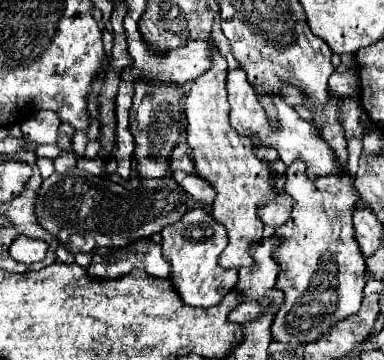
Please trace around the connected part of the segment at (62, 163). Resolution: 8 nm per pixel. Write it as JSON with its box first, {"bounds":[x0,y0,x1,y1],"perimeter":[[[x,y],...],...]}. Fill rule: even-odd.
{"bounds":[53,152,77,175],"perimeter":[[[62,152],[53,160],[53,164],[56,172],[64,175],[68,169],[76,166],[77,159],[73,153]]]}

